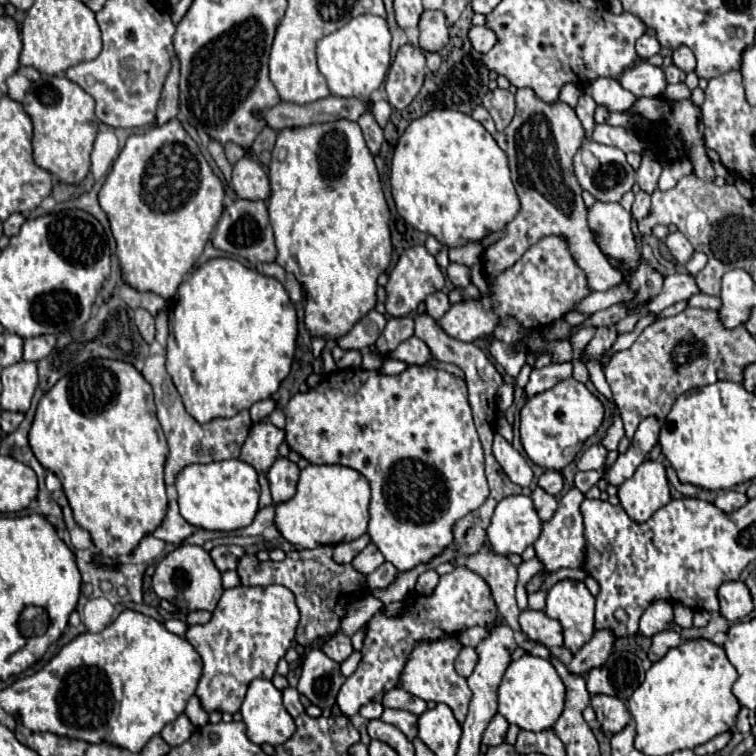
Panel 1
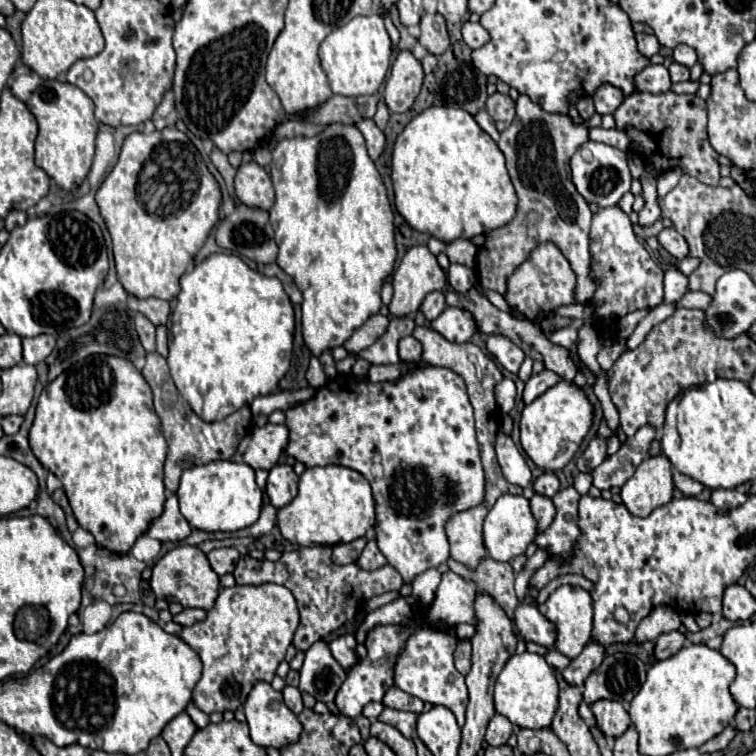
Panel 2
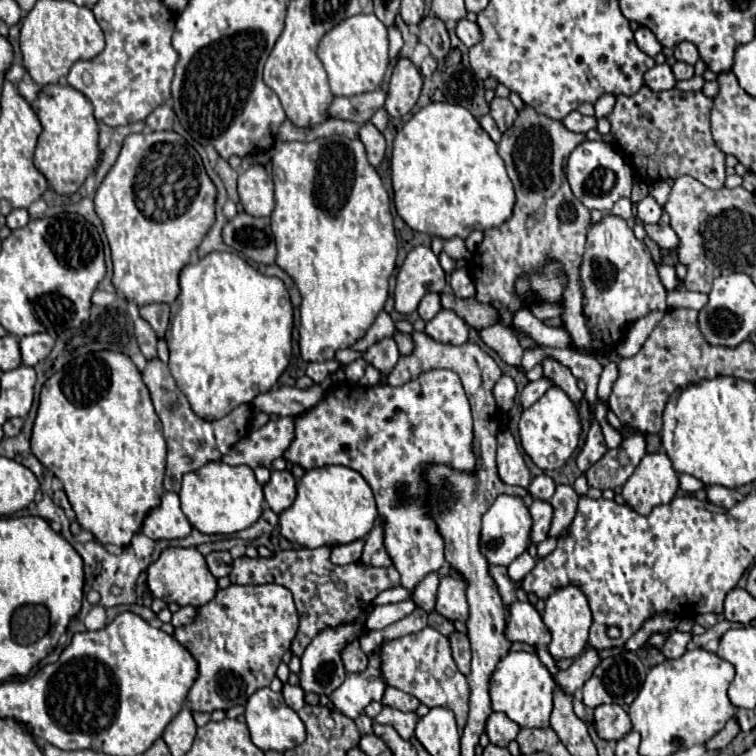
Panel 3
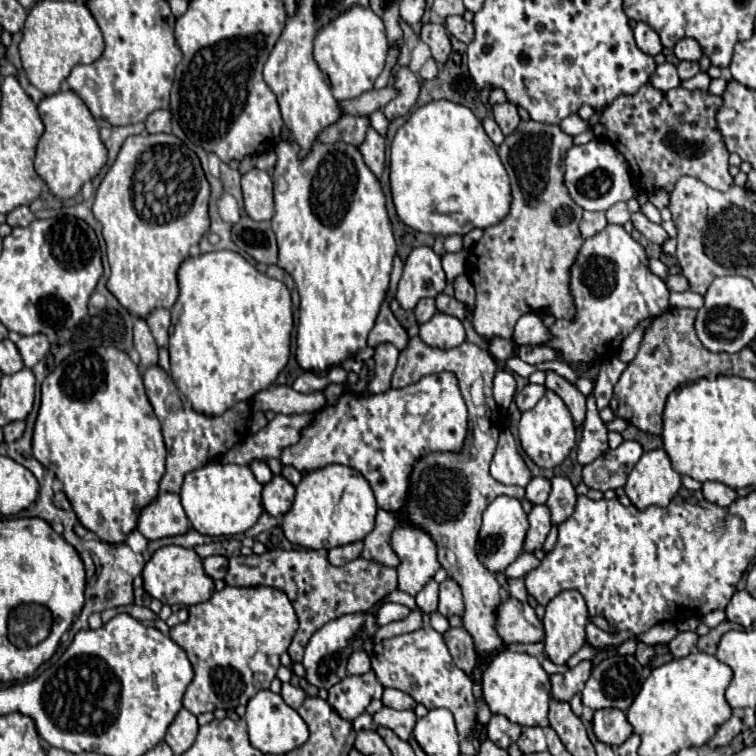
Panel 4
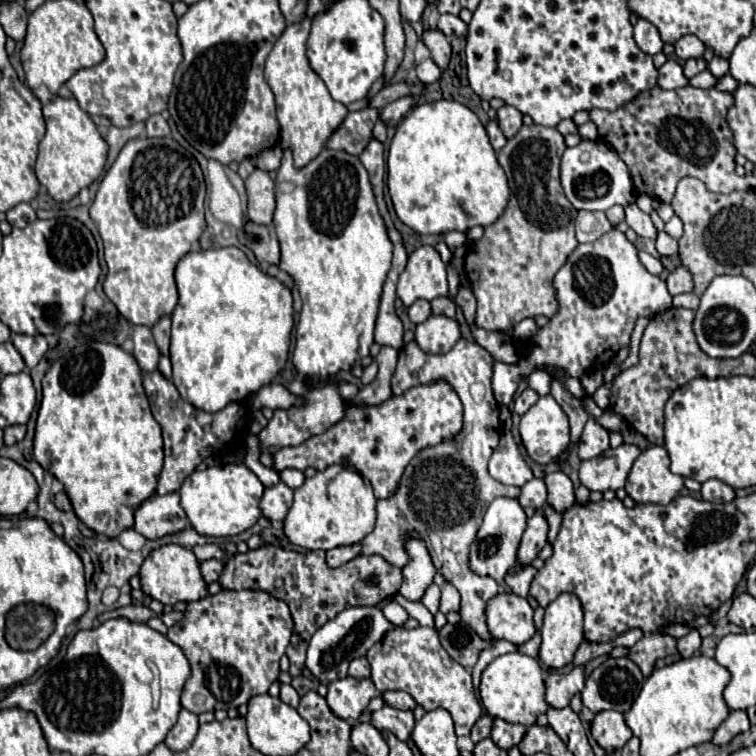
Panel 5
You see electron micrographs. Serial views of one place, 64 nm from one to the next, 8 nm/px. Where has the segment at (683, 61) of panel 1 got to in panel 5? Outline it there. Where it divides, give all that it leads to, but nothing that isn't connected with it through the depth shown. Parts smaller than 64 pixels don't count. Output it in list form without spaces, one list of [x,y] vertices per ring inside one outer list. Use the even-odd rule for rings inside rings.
[[[686,34],[674,44],[674,48],[676,48],[676,56],[680,60],[688,60],[688,58],[700,58],[704,54],[706,46],[696,36]]]

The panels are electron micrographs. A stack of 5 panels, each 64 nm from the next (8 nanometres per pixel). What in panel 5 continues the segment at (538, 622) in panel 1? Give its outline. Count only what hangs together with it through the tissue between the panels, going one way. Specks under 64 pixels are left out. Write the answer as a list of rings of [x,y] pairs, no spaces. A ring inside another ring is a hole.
[[[496,594],[486,602],[486,624],[494,638],[504,638],[514,644],[524,644],[534,634],[534,622],[526,598],[516,594]]]

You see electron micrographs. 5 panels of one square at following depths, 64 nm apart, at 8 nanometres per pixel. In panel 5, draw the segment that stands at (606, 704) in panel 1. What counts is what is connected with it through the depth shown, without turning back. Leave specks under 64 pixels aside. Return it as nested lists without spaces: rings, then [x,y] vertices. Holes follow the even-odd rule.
[[[598,712],[592,720],[590,732],[606,752],[620,750],[632,738],[632,730],[626,726],[620,712]]]

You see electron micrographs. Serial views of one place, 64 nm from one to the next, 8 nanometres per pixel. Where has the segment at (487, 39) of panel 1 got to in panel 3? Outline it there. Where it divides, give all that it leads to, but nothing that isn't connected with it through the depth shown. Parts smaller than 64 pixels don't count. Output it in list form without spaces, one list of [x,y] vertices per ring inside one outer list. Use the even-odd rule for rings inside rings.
[[[466,18],[456,22],[456,36],[466,44],[466,46],[474,46],[476,42],[480,42],[480,28],[476,22],[468,22]]]

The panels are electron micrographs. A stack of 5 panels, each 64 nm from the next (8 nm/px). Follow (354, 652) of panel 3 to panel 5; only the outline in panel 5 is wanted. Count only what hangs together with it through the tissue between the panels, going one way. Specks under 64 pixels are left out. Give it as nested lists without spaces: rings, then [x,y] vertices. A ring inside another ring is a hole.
[[[364,656],[352,660],[352,664],[350,664],[350,668],[348,668],[348,676],[356,678],[356,680],[370,678],[370,666],[368,666],[368,660],[366,660]]]

